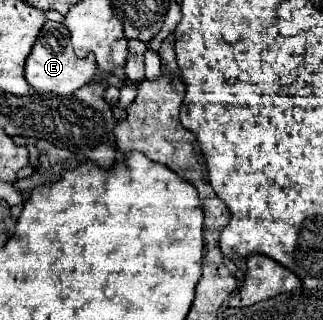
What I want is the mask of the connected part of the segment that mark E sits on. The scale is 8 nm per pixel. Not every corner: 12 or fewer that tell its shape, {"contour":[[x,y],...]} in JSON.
{"contour":[[46,21],[26,59],[26,81],[68,95],[96,75],[76,57],[68,27]]}

